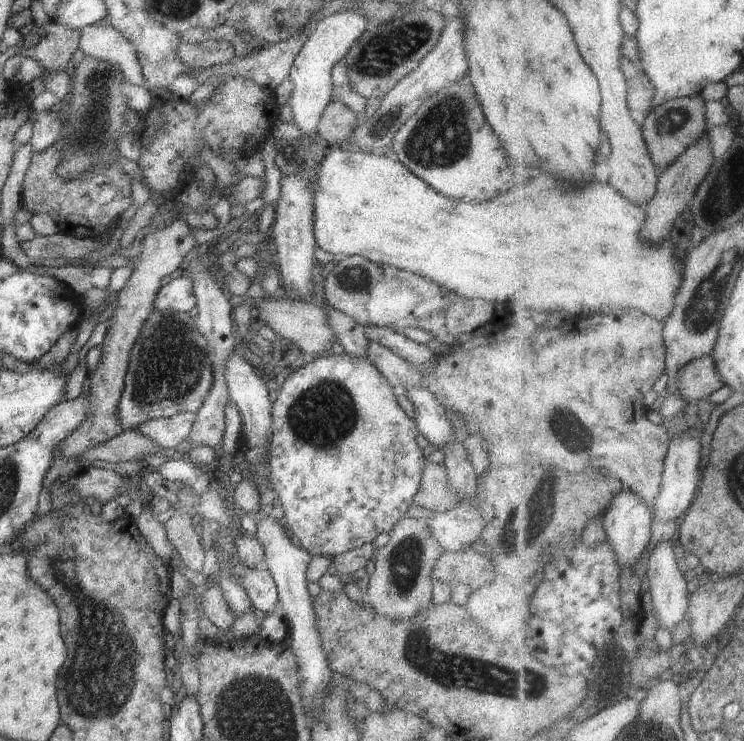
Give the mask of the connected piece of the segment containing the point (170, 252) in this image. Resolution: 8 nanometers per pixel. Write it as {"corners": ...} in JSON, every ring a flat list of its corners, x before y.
{"corners":[[176,219,165,229,158,229,148,234,143,241,144,248,138,256,140,258,139,266,136,266,125,286,119,291,118,306,113,312,112,324,108,327,102,356,97,369,90,375,89,407,85,419,60,443,61,456,64,458,78,461,87,450,93,449,125,431,117,419,117,406,125,385,129,354,143,324,154,310,153,302,157,290,163,285,162,279,167,274,179,273,179,266,182,264,184,256,192,248,198,246,196,239,191,235,191,230,192,228,182,219]]}

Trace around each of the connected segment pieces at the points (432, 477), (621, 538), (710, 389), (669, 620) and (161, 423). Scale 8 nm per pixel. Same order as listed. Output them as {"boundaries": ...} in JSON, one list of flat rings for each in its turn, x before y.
{"boundaries":[[[428,461,413,504,434,510,435,513,443,513,454,508,460,500,449,483,445,466,440,462]],[[624,487,623,491,606,508,605,516,608,541,612,541,615,546,620,564,623,568,638,564,652,540,654,510,632,489]],[[714,354,694,359,681,370,681,379,677,380,681,396,692,400,709,400,726,384,718,372]],[[668,539,661,542,653,552,649,564,648,587,652,595,652,604,657,611,658,627,665,627,672,632,682,620,689,614,689,602,691,601,690,584,684,576,682,560,676,556,674,544]],[[180,413,169,419,152,419,142,422,135,429,153,440,159,447,174,448,187,440,196,417,195,413]]]}

